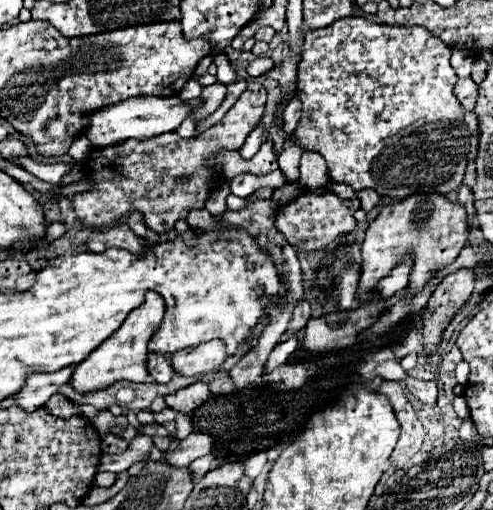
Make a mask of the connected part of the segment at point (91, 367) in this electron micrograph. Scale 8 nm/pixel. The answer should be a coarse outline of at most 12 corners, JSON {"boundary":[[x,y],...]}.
{"boundary":[[146,293],[82,363],[74,391],[144,383],[146,341],[162,323],[162,297]]}

